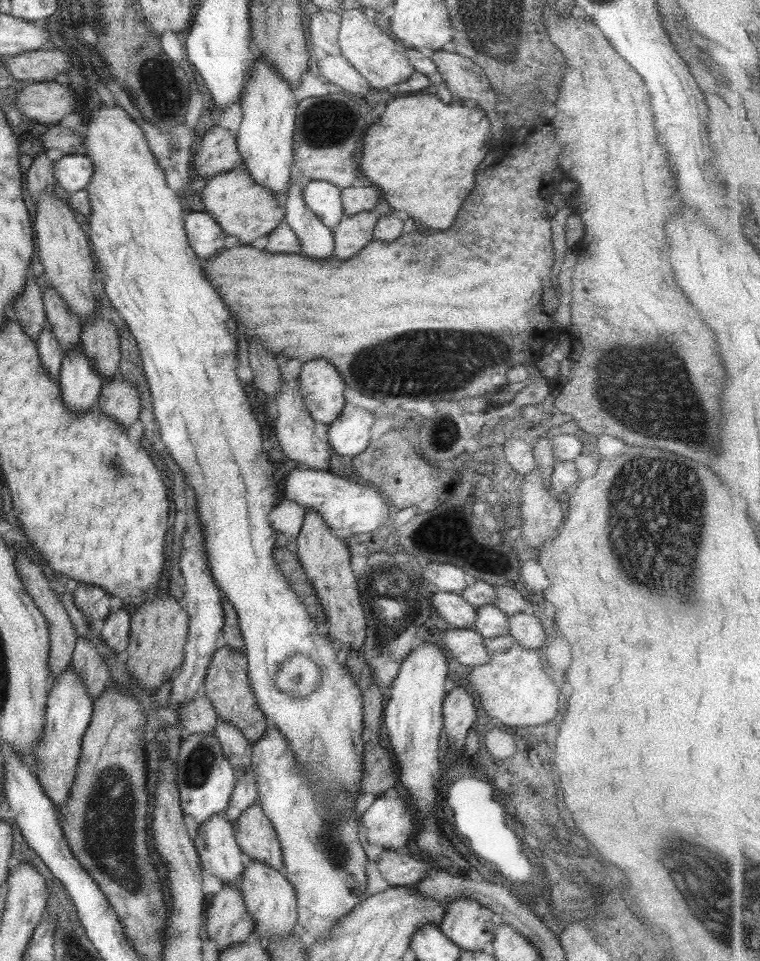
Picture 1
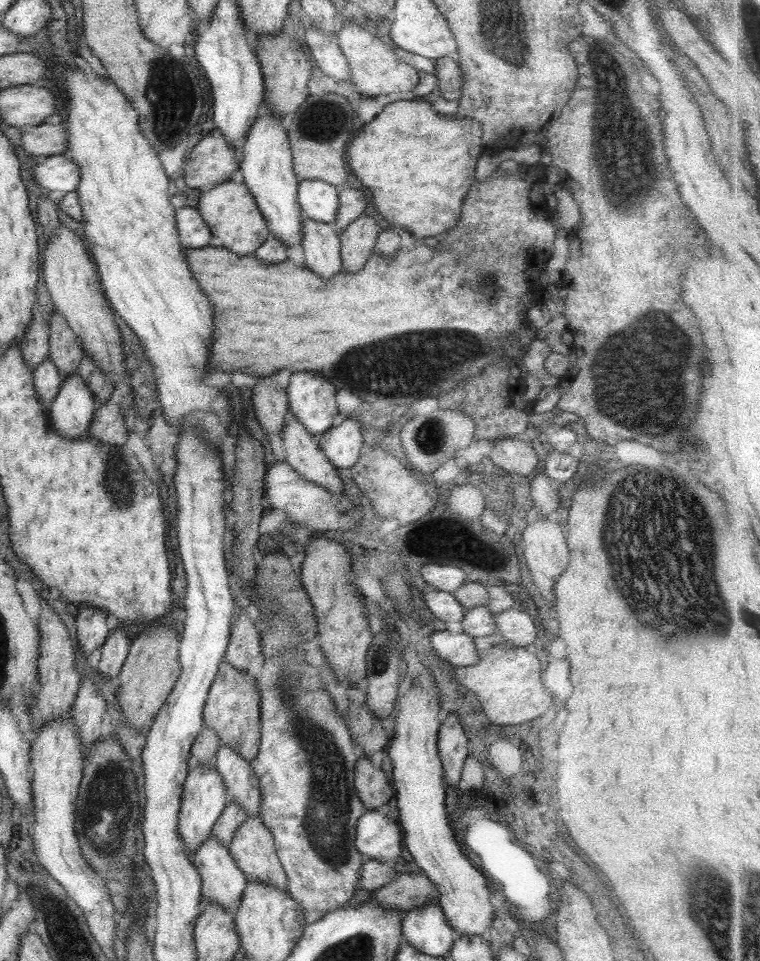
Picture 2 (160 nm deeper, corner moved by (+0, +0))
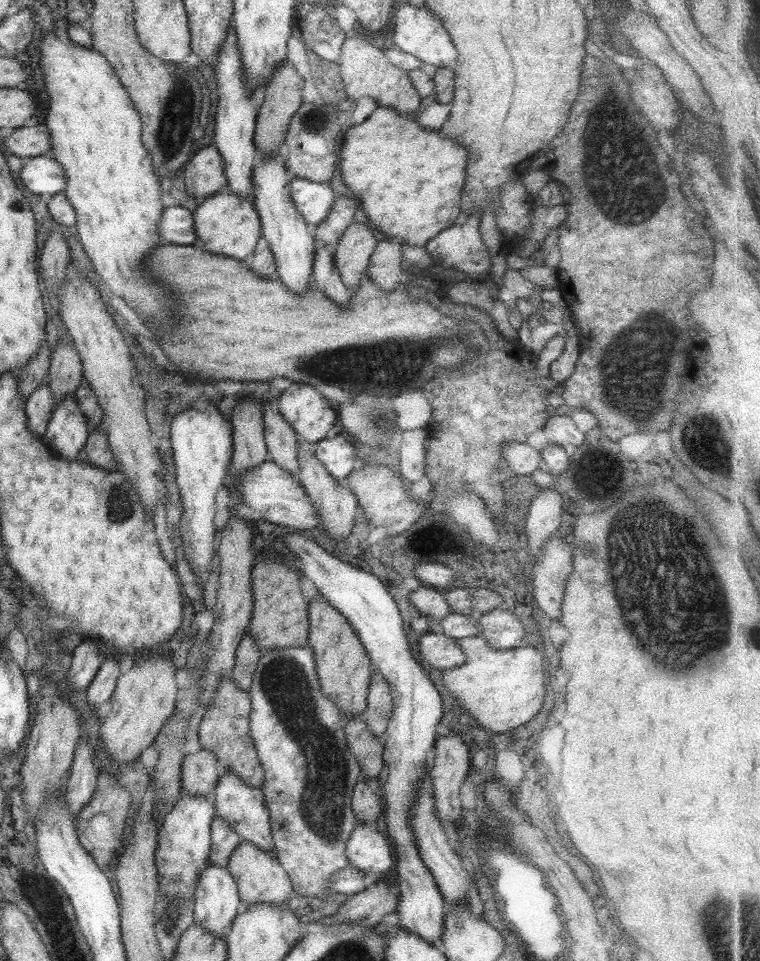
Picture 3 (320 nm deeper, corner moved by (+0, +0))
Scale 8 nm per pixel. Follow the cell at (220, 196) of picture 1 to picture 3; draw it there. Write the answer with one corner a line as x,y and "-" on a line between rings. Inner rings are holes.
226,189
206,198
192,213
196,245
205,252
220,254
239,261
249,256
260,237
260,222
251,204
251,200
239,198

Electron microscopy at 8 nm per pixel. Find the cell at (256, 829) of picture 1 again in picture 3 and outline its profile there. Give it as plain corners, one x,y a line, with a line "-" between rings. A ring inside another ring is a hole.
240,841
233,849
233,852
229,855
226,868
235,881
239,899
246,907
257,904
286,904
293,895
289,877
275,857
265,854
248,842

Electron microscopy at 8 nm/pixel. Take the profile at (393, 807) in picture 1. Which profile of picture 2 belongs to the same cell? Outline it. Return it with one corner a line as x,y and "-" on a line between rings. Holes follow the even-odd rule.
384,809
365,810
356,820
353,846
362,856
387,862
400,860
402,830
388,819

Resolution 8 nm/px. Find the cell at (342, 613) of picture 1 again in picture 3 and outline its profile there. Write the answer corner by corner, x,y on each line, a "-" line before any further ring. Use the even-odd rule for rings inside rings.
316,594
316,598
312,598
307,604
307,642
313,653
321,696
330,700
344,718
358,718
365,710
368,682
372,678
365,649
349,623
332,606
329,606
320,594

